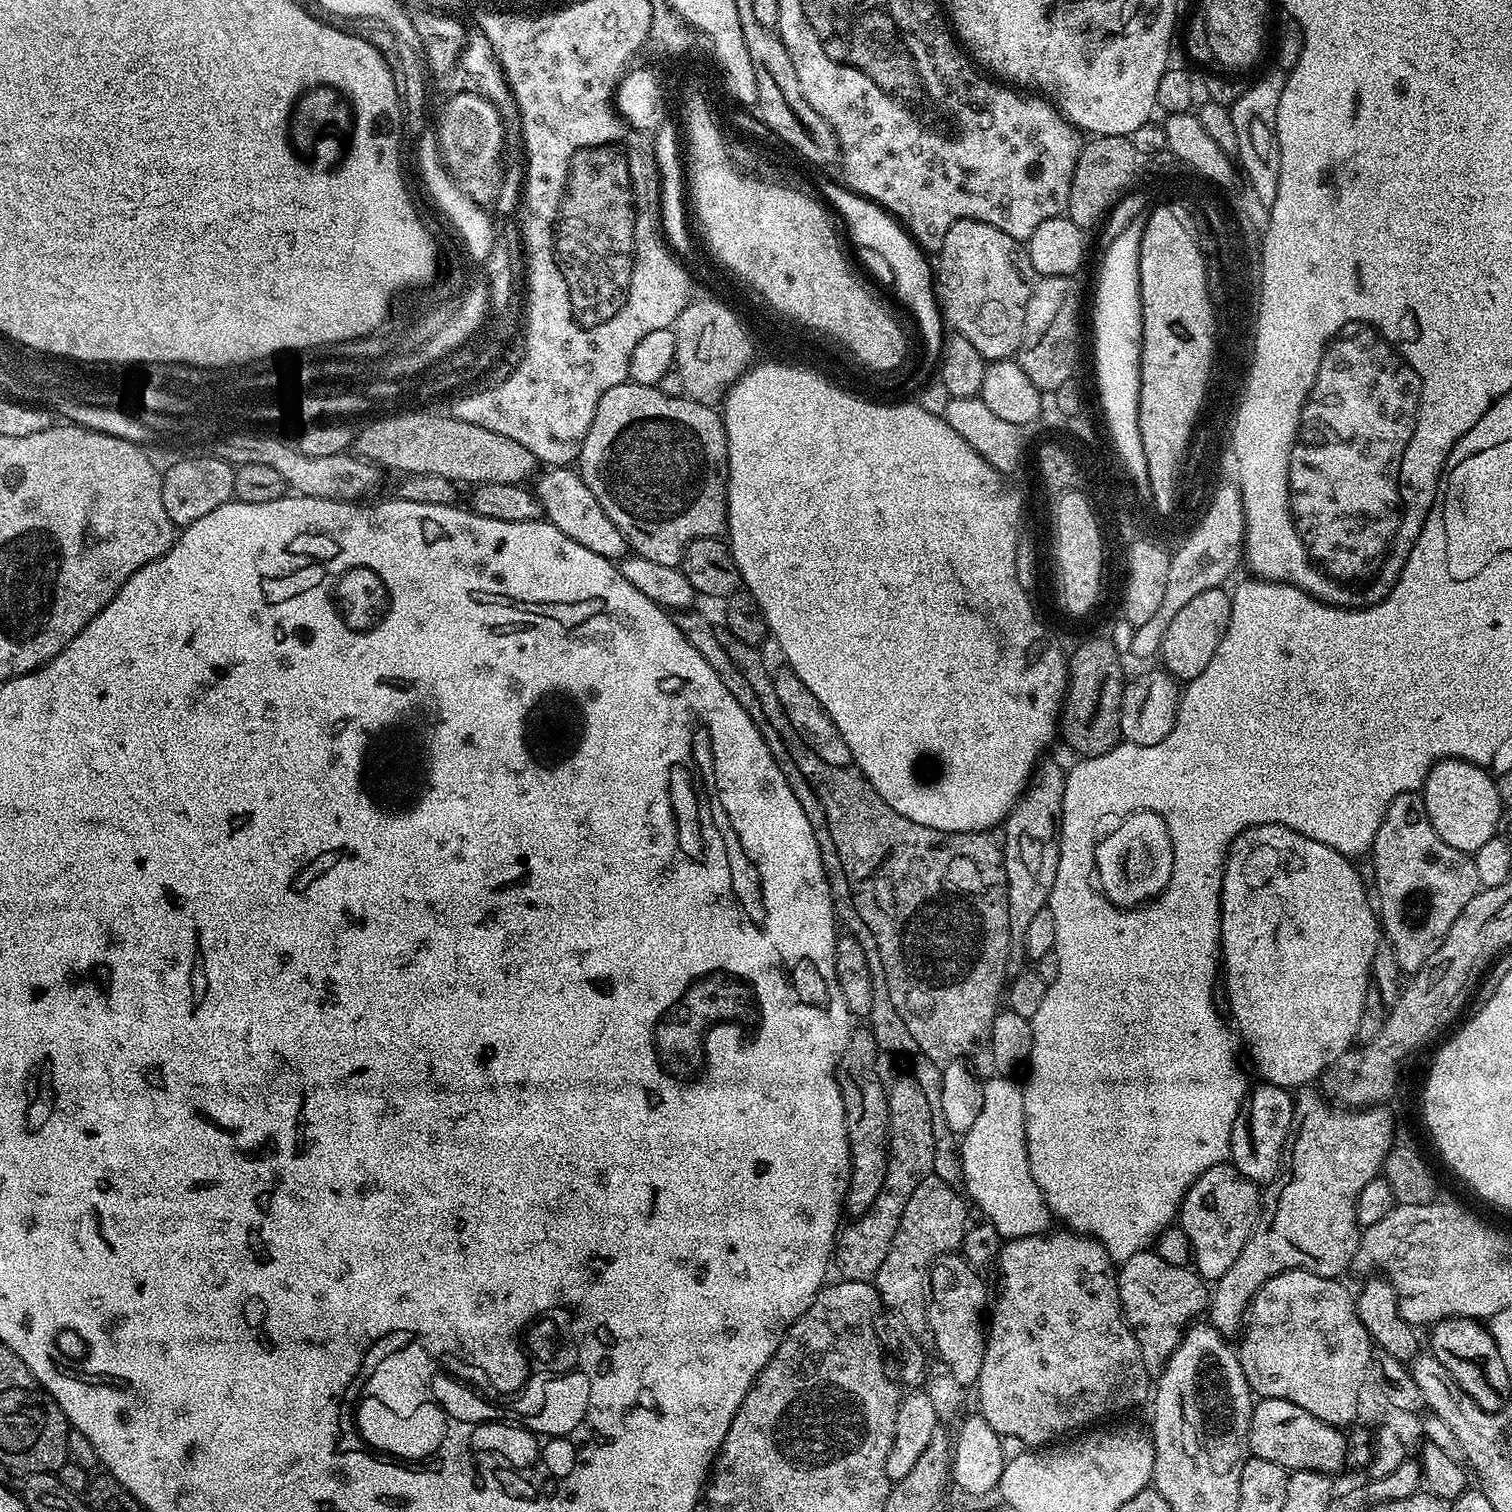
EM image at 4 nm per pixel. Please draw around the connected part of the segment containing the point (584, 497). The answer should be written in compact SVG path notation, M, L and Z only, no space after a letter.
M552 466L542 472L535 477L537 480L536 484L534 483L534 491L544 508L544 516L548 523L562 530L566 538L578 542L578 546L586 546L586 550L594 550L594 554L607 560L619 562L629 555L628 540L622 534L622 530L618 530L614 522L610 522L606 510L602 510L598 498L590 494L590 486L586 486L575 467Z

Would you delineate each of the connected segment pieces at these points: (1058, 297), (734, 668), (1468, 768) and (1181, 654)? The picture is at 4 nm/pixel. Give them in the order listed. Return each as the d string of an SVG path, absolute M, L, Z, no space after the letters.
M1040 276L1036 283L1032 286L1030 294L1030 302L1026 302L1026 322L1024 323L1024 337L1020 343L1020 350L1016 353L1014 359L1017 364L1022 366L1022 370L1026 370L1026 378L1030 378L1030 382L1034 382L1034 386L1040 389L1044 394L1055 394L1058 386L1062 386L1062 382L1073 379L1076 368L1076 359L1080 356L1080 284L1079 279L1071 276Z
M685 610L675 613L674 619L678 630L682 630L682 634L690 642L690 646L694 646L694 650L698 650L698 654L702 654L702 658L706 658L706 662L710 662L710 666L714 666L714 674L718 674L718 678L722 678L726 690L730 690L730 694L734 694L734 698L738 698L738 706L742 706L742 710L746 710L746 714L750 714L754 726L758 726L762 738L766 738L766 746L770 746L770 754L774 754L774 762L778 762L778 770L782 770L782 774L786 774L786 782L790 782L790 790L794 790L794 798L798 798L798 806L802 806L802 810L806 810L806 818L810 818L810 830L814 830L814 838L818 842L818 850L822 854L822 866L828 884L832 888L832 906L836 910L837 917L842 921L843 927L844 924L848 927L845 929L860 943L862 950L866 950L869 954L875 954L878 950L878 942L874 942L874 934L870 934L870 926L866 926L866 922L862 922L862 918L854 906L850 882L846 878L846 870L842 870L842 858L834 846L834 838L830 838L826 810L822 806L818 794L814 794L810 782L806 782L806 774L802 774L802 770L798 770L786 742L780 739L780 732L774 730L774 726L770 726L766 713L762 711L762 706L758 703L758 694L754 694L754 686L750 686L746 674L742 674L742 670L738 670L738 665L731 660L730 654L726 654L722 642L718 642L718 634L714 624L711 624L702 613L694 611Z
M1440 760L1424 779L1422 795L1430 826L1434 826L1438 838L1454 846L1454 850L1471 854L1496 835L1502 805L1493 773L1484 768L1465 760Z
M1223 587L1202 590L1170 622L1163 640L1160 642L1159 655L1164 656L1163 667L1169 676L1180 682L1187 682L1198 678L1206 666L1210 666L1210 658L1214 658L1214 650L1222 642L1222 638L1228 629L1230 622L1230 610L1232 609L1232 597Z

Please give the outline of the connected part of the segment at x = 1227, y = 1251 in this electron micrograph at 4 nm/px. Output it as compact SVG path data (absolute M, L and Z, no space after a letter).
M1231 1162L1206 1170L1190 1186L1180 1204L1178 1224L1186 1230L1186 1238L1190 1238L1195 1271L1205 1281L1220 1280L1222 1274L1234 1266L1238 1254L1242 1254L1242 1246L1246 1246L1256 1227L1261 1203L1261 1189L1252 1180L1246 1179Z

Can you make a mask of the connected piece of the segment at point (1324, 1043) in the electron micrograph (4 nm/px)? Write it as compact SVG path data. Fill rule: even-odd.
M1259 824L1253 828L1247 828L1245 832L1240 832L1238 838L1228 848L1228 859L1224 861L1224 877L1222 878L1222 890L1220 891L1220 951L1222 953L1222 988L1228 991L1228 1008L1232 1011L1232 1016L1236 1019L1234 1023L1235 1031L1238 1033L1239 1039L1242 1041L1243 1047L1248 1048L1248 1052L1252 1055L1252 1064L1260 1071L1259 1079L1261 1081L1277 1084L1279 1088L1287 1088L1289 1090L1300 1090L1308 1084L1312 1079L1323 1077L1324 1072L1332 1067L1332 1063L1338 1058L1342 1058L1342 1054L1346 1054L1357 1043L1356 1035L1360 1032L1360 1023L1364 1020L1364 1003L1368 1000L1368 988L1370 992L1370 981L1372 977L1372 963L1375 960L1375 950L1382 942L1382 929L1378 923L1378 912L1374 907L1373 901L1370 899L1370 892L1364 889L1364 880L1356 873L1356 868L1349 857L1344 856L1338 850L1334 850L1330 846L1322 846L1322 842L1314 842L1314 838L1306 838L1306 834L1298 834L1294 830L1290 830L1286 826L1278 826L1277 824Z

